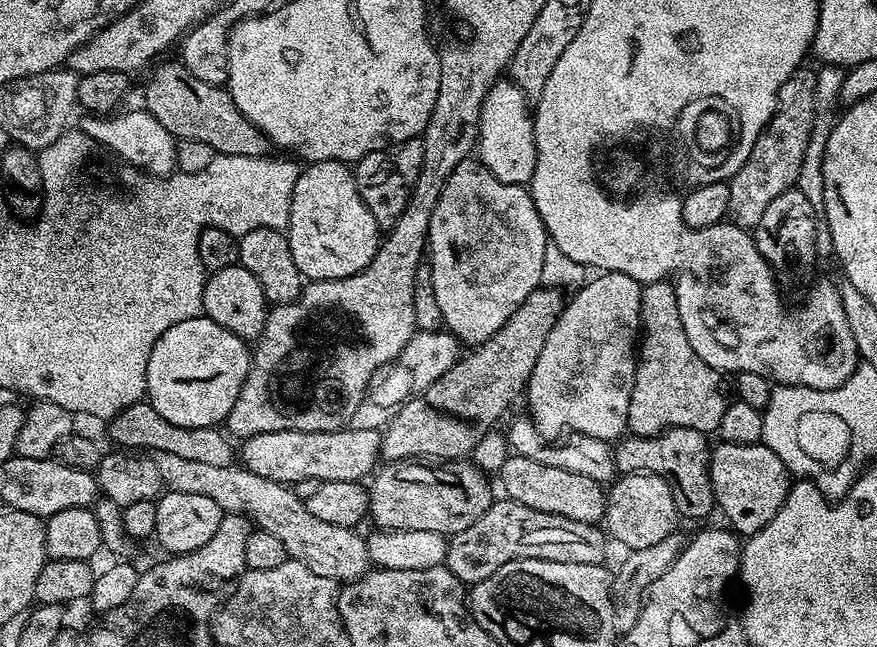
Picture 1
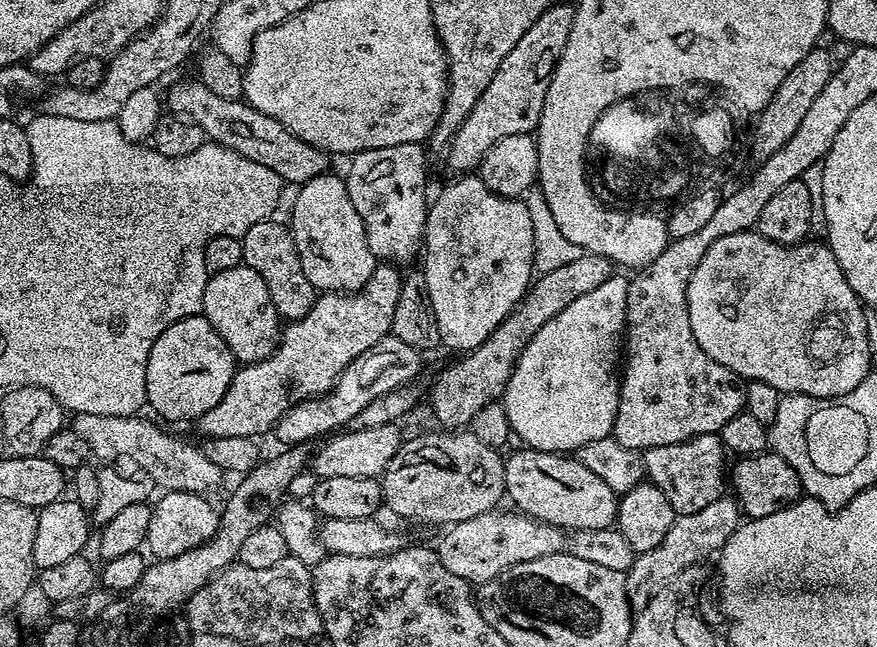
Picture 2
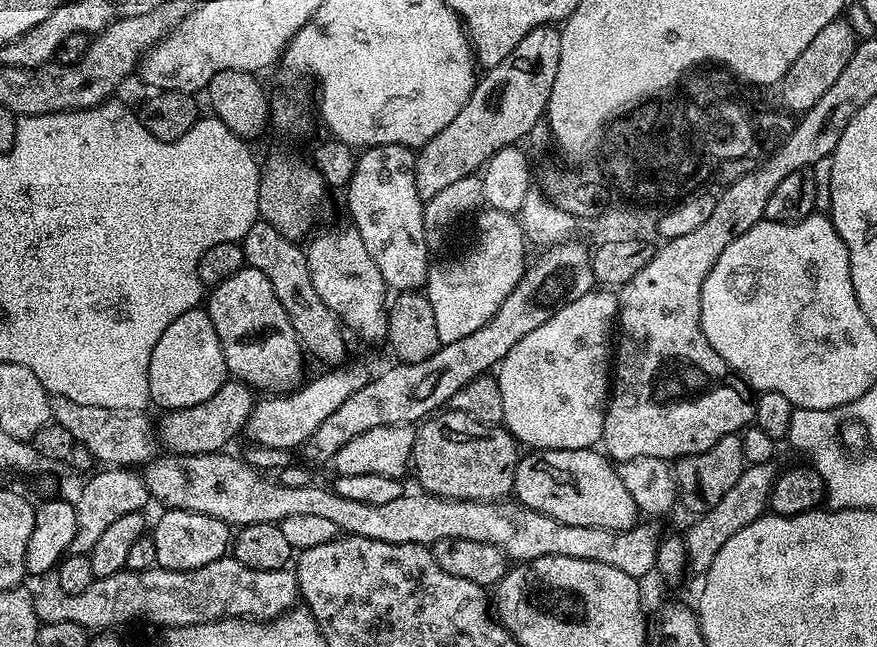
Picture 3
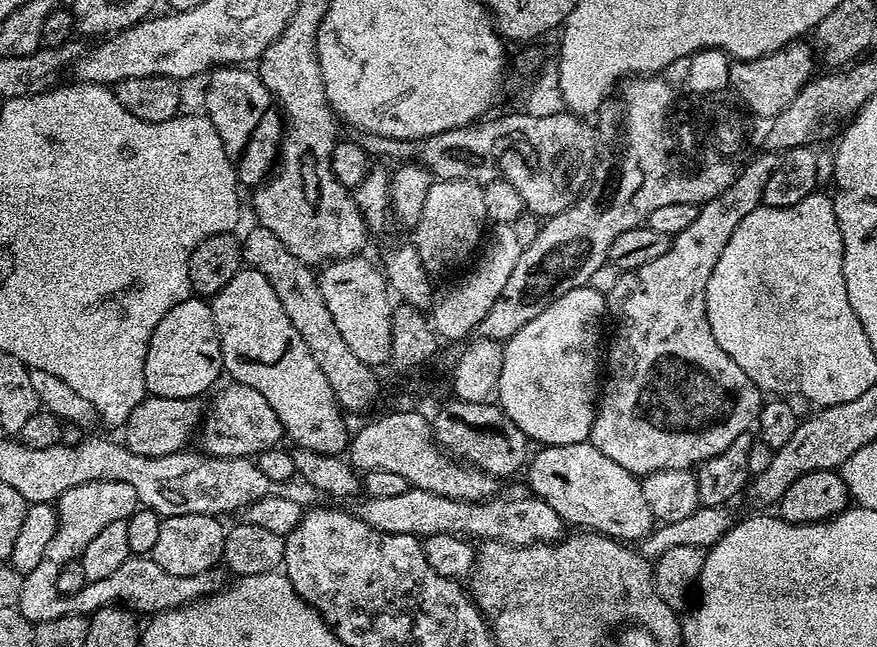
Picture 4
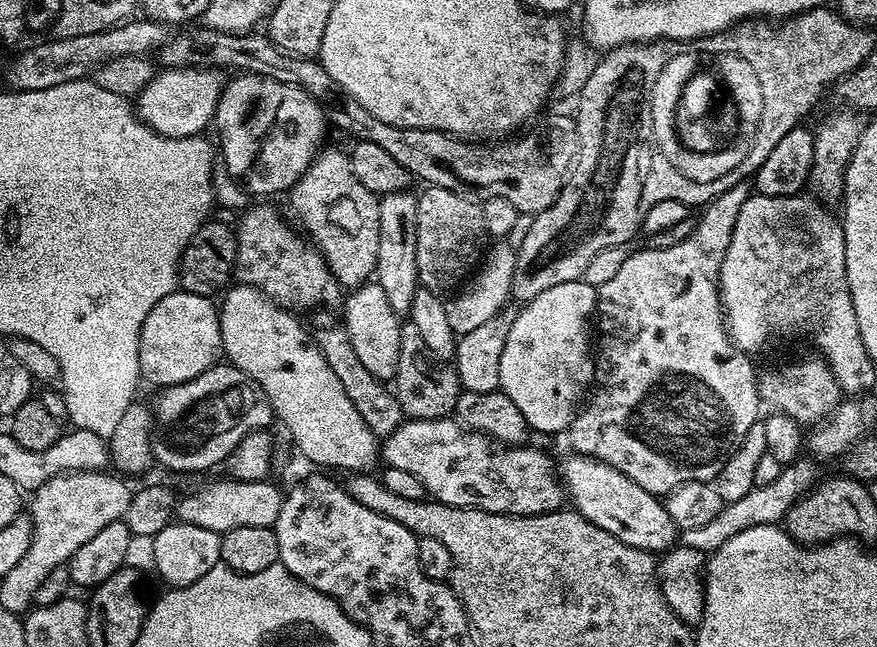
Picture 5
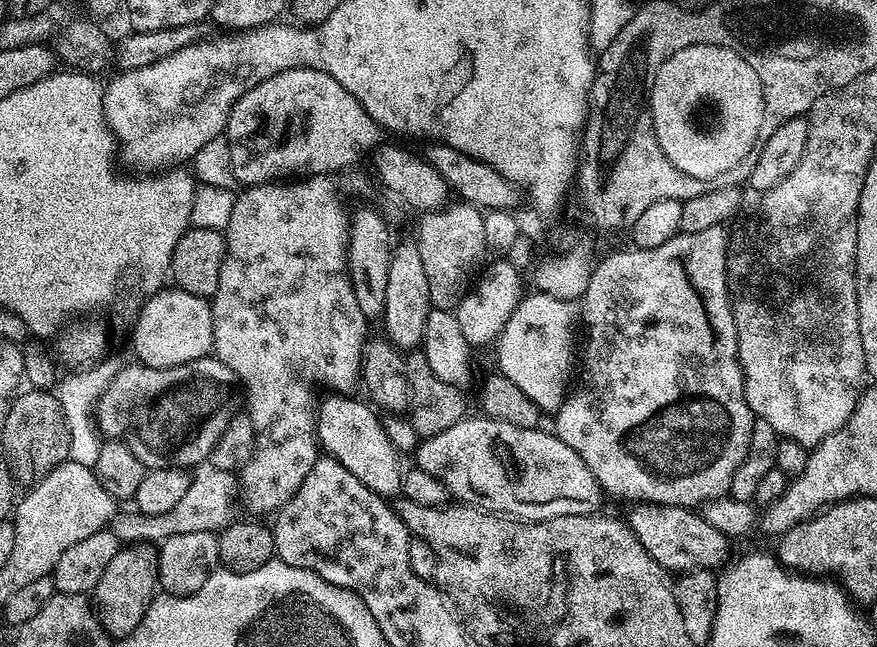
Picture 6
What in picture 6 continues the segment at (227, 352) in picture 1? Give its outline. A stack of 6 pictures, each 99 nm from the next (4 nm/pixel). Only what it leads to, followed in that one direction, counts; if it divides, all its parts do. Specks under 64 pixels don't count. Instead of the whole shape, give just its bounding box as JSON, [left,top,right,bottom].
[132,286,212,368]

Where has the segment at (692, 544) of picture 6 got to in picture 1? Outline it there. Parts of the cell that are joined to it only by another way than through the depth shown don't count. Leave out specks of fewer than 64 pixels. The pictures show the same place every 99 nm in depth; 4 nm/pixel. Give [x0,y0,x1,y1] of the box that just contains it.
[498,454,606,525]

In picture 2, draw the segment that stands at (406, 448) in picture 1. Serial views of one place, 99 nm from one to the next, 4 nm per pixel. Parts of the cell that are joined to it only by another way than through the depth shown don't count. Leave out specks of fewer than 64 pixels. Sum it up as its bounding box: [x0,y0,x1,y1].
[432,254,614,430]

